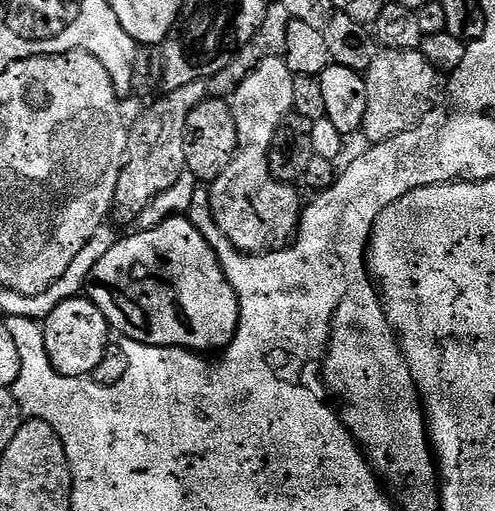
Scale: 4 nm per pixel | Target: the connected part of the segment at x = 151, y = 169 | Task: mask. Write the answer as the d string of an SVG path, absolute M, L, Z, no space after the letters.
M196 81L189 85L181 85L181 89L168 91L160 94L160 99L140 117L136 123L132 122L127 137L127 160L123 162L121 177L117 181L117 193L115 194L114 214L120 215L123 219L138 220L144 209L159 195L167 189L176 185L181 173L187 170L185 161L185 121L189 113L197 104L208 98L207 84L203 81Z

